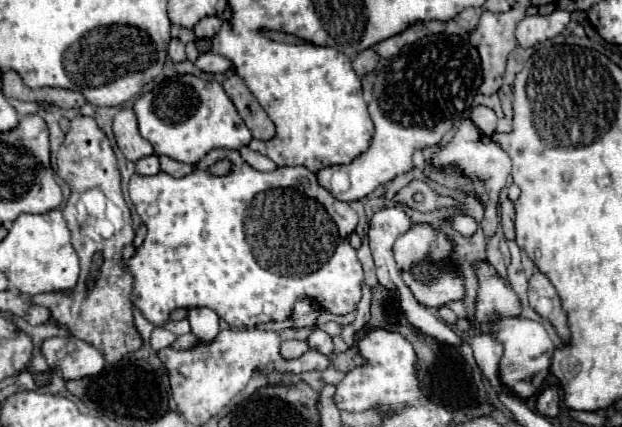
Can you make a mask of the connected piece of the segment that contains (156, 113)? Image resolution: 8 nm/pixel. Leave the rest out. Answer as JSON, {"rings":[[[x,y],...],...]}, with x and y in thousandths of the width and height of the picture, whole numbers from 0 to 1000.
{"rings":[[[317,178],[268,183],[259,197],[252,197],[243,215],[220,230],[214,258],[217,258],[220,281],[223,281],[223,309],[246,342],[249,361],[252,365],[265,361],[265,365],[288,375],[288,379],[297,379],[297,384],[317,384],[342,347],[384,351],[384,347],[397,342],[400,328],[407,323],[400,300],[394,295],[394,286],[387,281],[387,272],[375,253],[375,239],[368,234],[368,225],[362,220],[359,201],[349,187],[323,187]]]}

